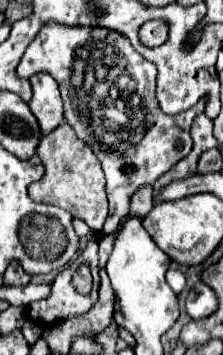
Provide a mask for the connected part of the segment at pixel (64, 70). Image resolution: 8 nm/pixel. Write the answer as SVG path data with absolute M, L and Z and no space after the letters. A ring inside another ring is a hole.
M46 25L46 29L42 29L42 33L38 33L34 39L34 45L26 49L18 65L20 77L28 79L34 73L50 73L58 81L68 125L84 143L92 147L102 163L110 215L100 235L108 235L128 213L130 193L134 193L134 189L138 189L142 183L154 183L190 153L190 125L194 117L202 113L204 101L198 101L194 109L178 117L166 117L164 113L158 113L158 101L154 97L156 65L136 53L126 37L106 29ZM116 97L118 121L108 121L106 109L112 107ZM178 145L182 145L182 149L178 149ZM126 165L134 167L132 175L124 173Z

